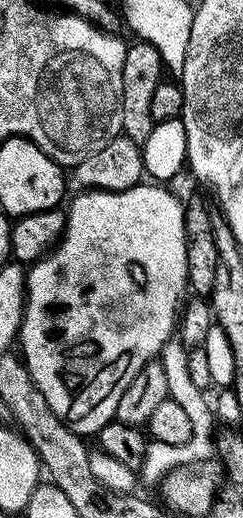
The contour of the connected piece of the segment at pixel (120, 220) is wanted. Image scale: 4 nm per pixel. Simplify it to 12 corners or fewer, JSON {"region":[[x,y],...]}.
{"region":[[79,191],[20,355],[83,438],[175,335],[184,204]]}

